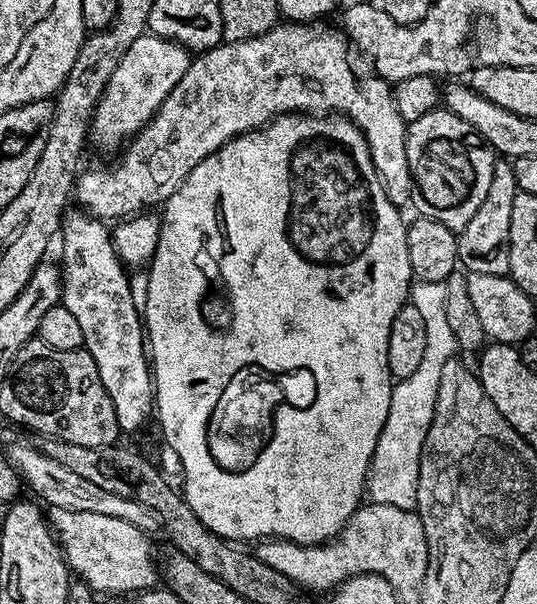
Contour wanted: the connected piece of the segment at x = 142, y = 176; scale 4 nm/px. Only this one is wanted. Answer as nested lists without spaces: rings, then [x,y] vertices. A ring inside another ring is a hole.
[[[291,22],[290,24],[280,24],[272,28],[269,32],[250,38],[249,40],[241,40],[240,42],[223,42],[218,46],[214,46],[211,50],[204,50],[192,61],[191,67],[185,72],[185,76],[181,76],[181,80],[177,84],[177,88],[173,88],[173,92],[169,92],[169,96],[165,96],[165,100],[161,104],[161,108],[155,115],[144,124],[143,129],[126,143],[125,149],[118,155],[119,163],[112,170],[87,170],[84,169],[79,177],[75,180],[75,189],[73,198],[76,203],[86,213],[93,218],[100,220],[108,220],[107,218],[115,218],[114,220],[123,220],[128,216],[138,215],[146,206],[158,207],[167,201],[169,196],[173,196],[173,192],[184,182],[189,176],[189,172],[193,168],[197,168],[197,164],[201,164],[201,160],[205,160],[205,156],[209,156],[213,152],[217,152],[221,147],[237,137],[238,134],[247,134],[251,130],[262,130],[267,123],[273,119],[279,118],[282,114],[306,114],[308,116],[342,116],[352,122],[359,131],[365,136],[365,140],[369,144],[369,152],[373,164],[379,173],[381,184],[385,188],[385,192],[389,196],[389,200],[393,205],[403,208],[407,202],[410,203],[413,198],[413,187],[411,184],[411,173],[409,172],[409,156],[407,155],[407,128],[408,123],[401,120],[401,112],[397,112],[397,104],[392,87],[384,82],[378,76],[370,76],[364,82],[358,82],[355,74],[351,71],[351,62],[347,59],[347,50],[349,51],[349,42],[346,37],[338,29],[330,30],[327,26],[319,26],[323,24],[308,24],[306,22]]]

